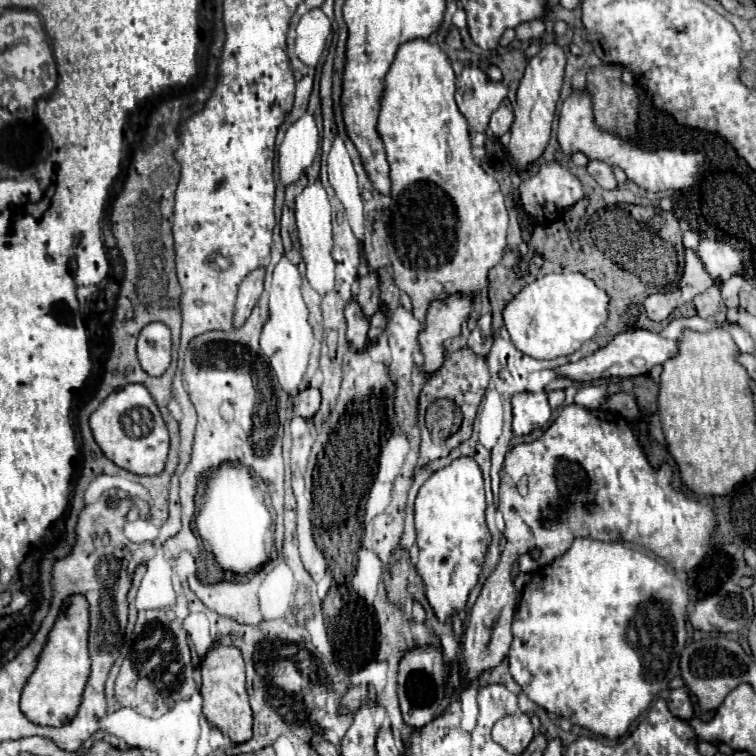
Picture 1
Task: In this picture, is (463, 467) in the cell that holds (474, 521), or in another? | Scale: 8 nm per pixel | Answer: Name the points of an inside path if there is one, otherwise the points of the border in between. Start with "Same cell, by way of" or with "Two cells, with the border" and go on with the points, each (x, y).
Same cell, by way of (465, 524)

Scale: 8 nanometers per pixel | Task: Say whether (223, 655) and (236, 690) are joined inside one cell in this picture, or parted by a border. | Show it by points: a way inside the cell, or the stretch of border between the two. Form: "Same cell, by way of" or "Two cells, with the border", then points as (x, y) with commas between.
Same cell, by way of (227, 673)

